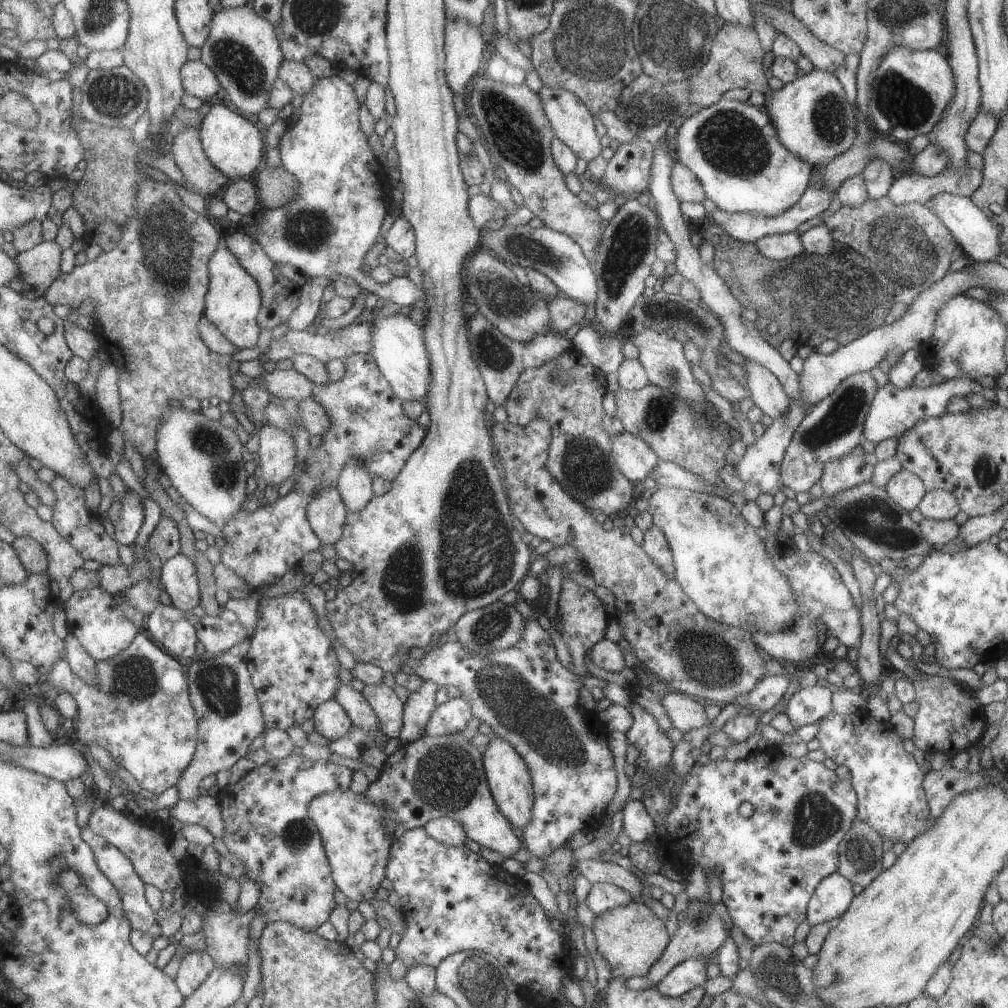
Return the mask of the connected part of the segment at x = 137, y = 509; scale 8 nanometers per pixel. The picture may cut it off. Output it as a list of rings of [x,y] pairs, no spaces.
[[[127,489],[121,504],[121,514],[112,528],[112,534],[121,545],[133,545],[146,520],[144,500],[139,494]]]

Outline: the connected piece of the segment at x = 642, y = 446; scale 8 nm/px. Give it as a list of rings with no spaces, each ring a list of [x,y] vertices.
[[[629,432],[614,435],[610,446],[617,469],[633,483],[642,483],[658,464],[653,450],[643,440]]]

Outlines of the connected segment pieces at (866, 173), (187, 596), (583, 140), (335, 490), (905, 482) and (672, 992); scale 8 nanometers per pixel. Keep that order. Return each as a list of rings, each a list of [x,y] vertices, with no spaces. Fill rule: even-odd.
[[[871,157],[859,176],[863,180],[868,198],[878,200],[887,195],[896,174],[886,161]]]
[[[181,552],[162,563],[160,583],[172,603],[185,613],[200,605],[200,577],[195,562]]]
[[[544,84],[539,94],[544,103],[547,117],[555,130],[556,137],[565,142],[577,154],[577,157],[585,163],[600,157],[602,147],[599,136],[595,134],[594,130],[595,116],[589,113],[581,98],[568,89],[550,88]]]
[[[338,486],[325,487],[308,505],[308,520],[324,544],[335,545],[344,536],[348,512]]]
[[[904,469],[889,478],[884,490],[897,507],[907,512],[915,509],[926,494],[921,480]]]
[[[700,956],[690,957],[671,968],[655,988],[662,996],[682,996],[705,983],[707,979],[706,966],[705,959],[701,959]]]

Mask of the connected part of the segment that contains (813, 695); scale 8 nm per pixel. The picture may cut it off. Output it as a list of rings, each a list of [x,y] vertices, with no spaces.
[[[825,686],[801,688],[789,697],[783,712],[794,728],[821,721],[832,712],[831,690]]]

